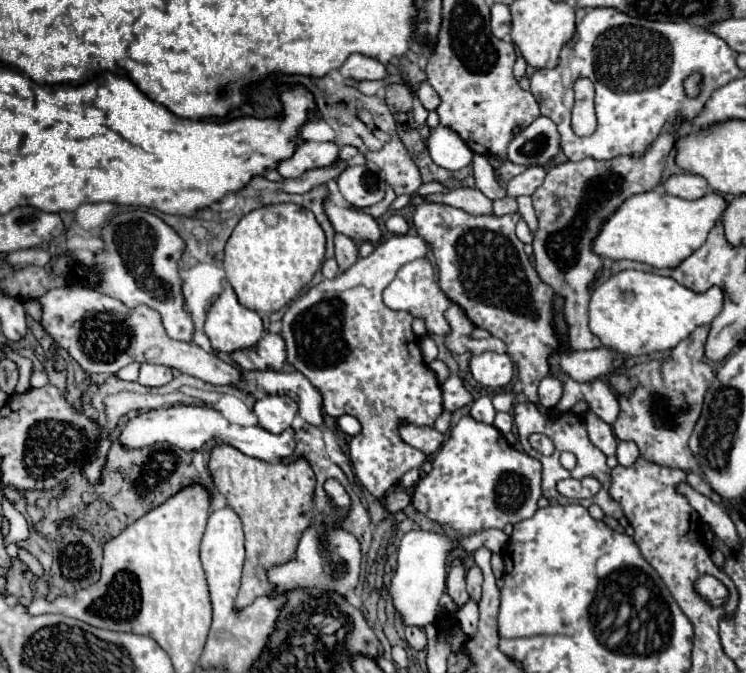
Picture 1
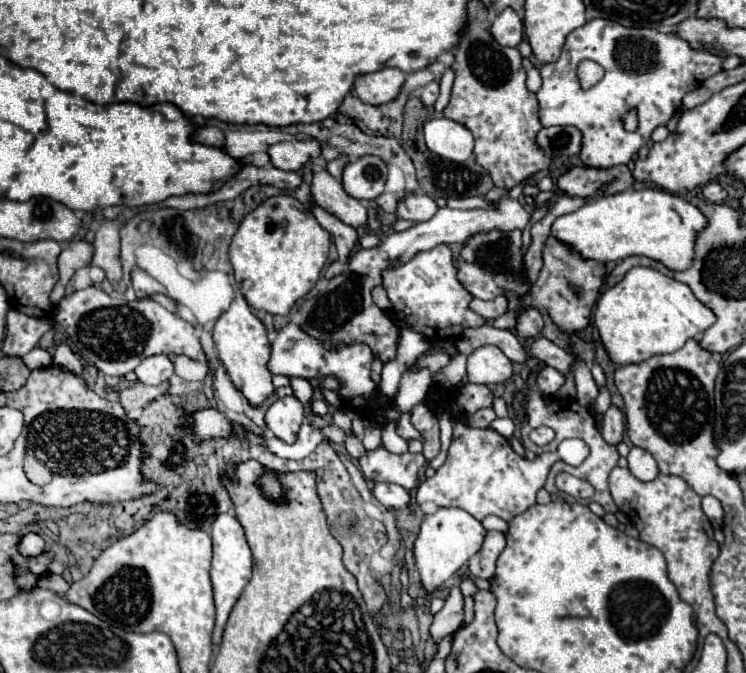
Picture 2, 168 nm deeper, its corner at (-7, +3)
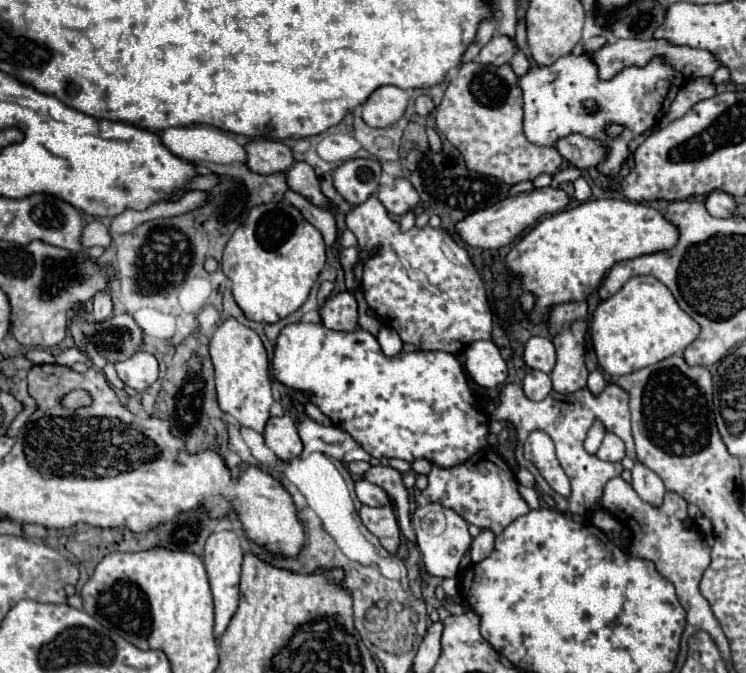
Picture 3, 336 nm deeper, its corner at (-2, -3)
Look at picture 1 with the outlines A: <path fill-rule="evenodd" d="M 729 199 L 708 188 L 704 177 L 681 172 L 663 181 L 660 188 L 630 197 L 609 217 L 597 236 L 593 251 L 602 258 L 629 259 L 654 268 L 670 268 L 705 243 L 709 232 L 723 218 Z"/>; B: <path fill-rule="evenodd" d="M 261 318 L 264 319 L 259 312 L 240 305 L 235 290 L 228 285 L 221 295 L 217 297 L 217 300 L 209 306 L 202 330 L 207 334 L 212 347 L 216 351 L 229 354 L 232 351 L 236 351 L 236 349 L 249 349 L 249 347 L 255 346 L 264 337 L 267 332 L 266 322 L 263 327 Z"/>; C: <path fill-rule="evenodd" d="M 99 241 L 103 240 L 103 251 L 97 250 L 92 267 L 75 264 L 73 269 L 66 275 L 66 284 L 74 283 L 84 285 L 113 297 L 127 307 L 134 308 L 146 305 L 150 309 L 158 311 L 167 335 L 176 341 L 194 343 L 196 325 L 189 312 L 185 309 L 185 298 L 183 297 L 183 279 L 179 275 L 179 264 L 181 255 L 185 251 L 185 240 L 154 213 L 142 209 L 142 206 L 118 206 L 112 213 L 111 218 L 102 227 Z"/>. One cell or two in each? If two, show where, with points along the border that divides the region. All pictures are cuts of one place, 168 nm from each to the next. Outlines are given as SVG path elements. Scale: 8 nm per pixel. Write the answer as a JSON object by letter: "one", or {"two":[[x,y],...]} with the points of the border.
{"A":{"two":[[660,188],[669,194],[685,199],[698,198],[709,189]]},"B":"one","C":"one"}

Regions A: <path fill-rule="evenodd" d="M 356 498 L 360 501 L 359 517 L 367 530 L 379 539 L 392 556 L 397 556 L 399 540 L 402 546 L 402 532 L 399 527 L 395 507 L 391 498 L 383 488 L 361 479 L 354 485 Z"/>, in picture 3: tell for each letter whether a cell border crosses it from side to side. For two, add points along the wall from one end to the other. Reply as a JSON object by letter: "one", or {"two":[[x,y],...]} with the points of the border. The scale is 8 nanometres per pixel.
{"A":{"two":[[361,505],[366,504],[374,507],[378,507],[381,504],[390,505]]}}

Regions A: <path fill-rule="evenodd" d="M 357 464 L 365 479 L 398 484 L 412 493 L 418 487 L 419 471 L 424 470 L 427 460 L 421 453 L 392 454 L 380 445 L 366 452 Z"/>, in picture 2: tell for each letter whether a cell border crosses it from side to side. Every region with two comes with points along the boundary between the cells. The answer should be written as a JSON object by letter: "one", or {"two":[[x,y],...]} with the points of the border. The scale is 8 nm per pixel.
{"A":"one"}

